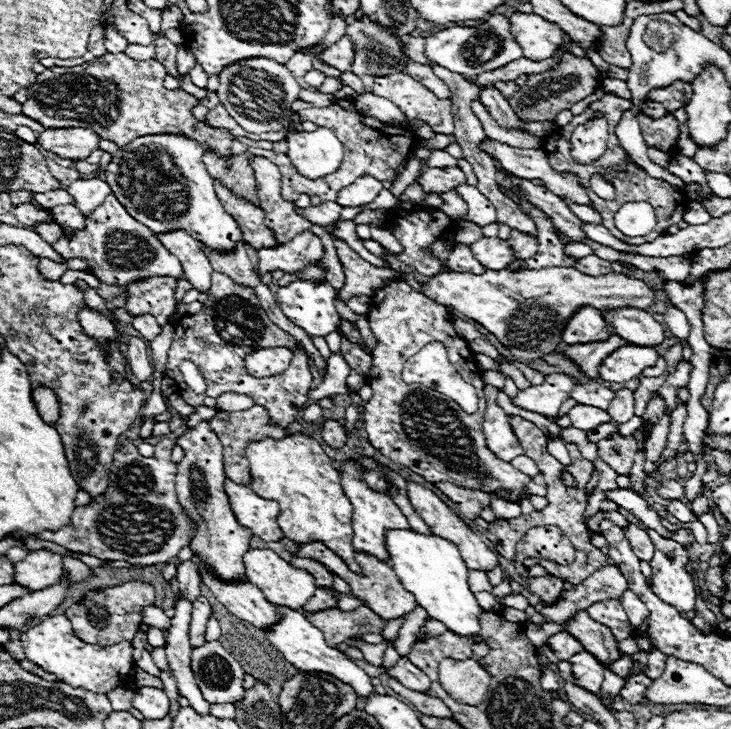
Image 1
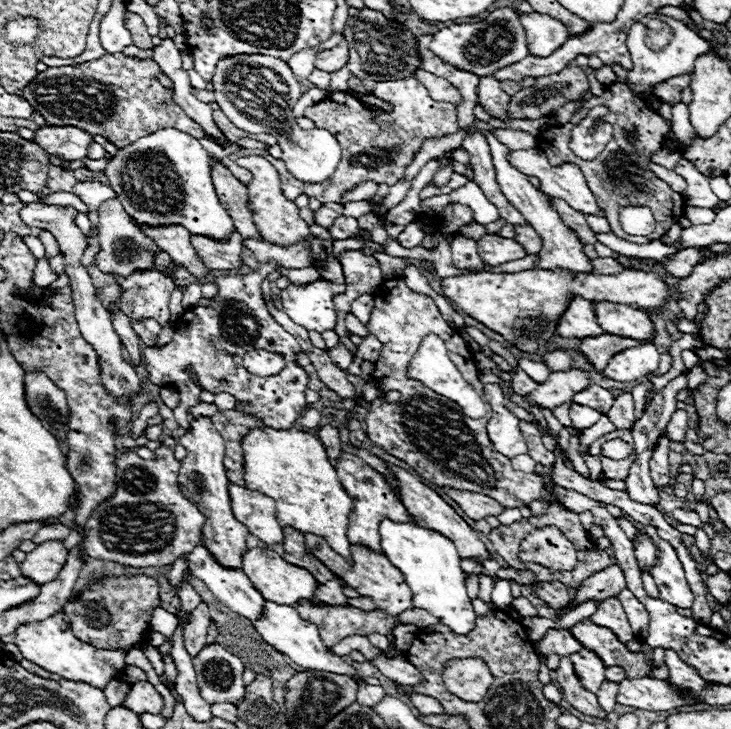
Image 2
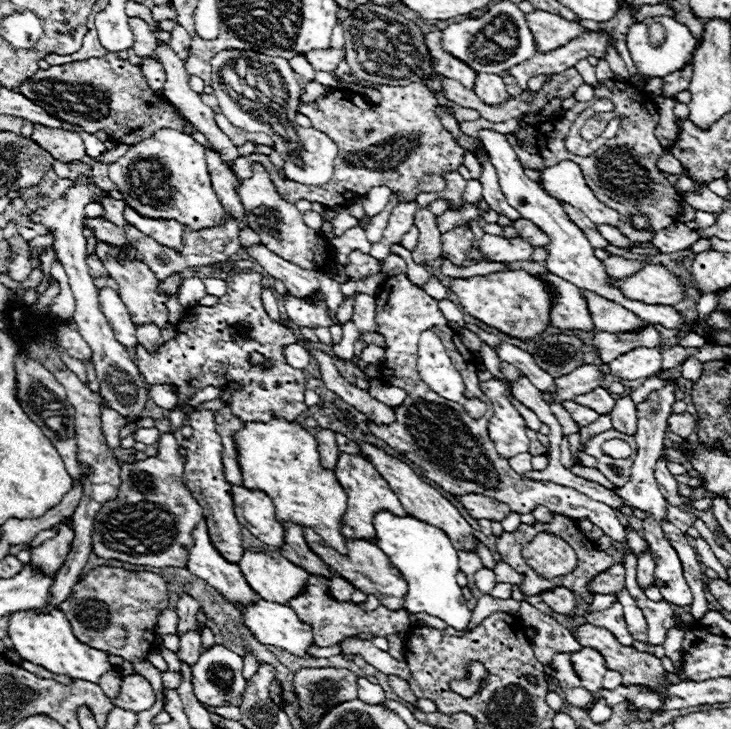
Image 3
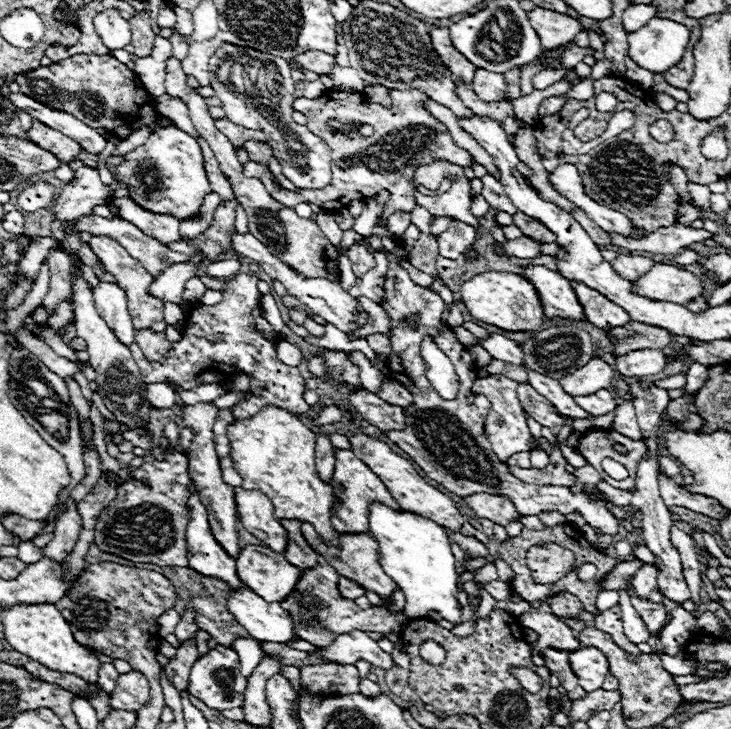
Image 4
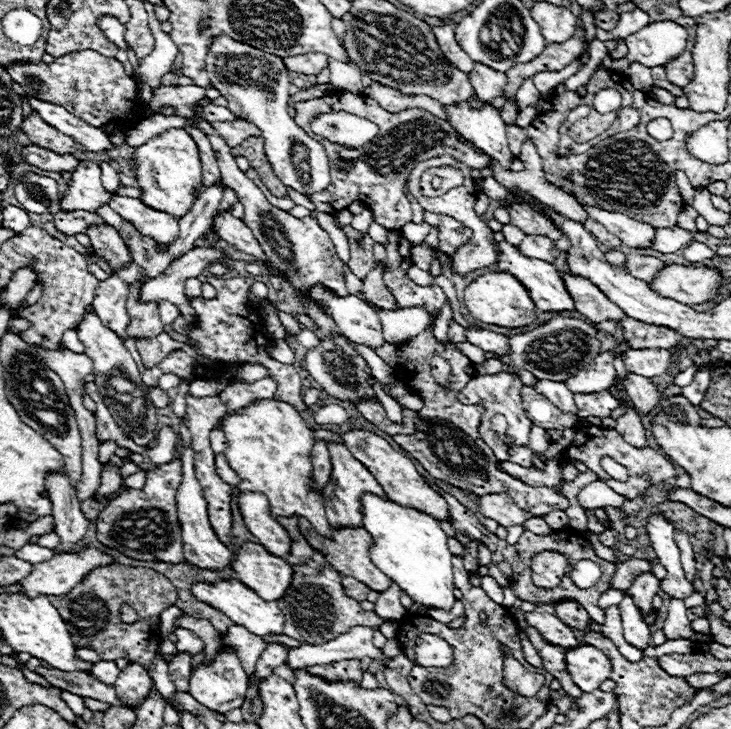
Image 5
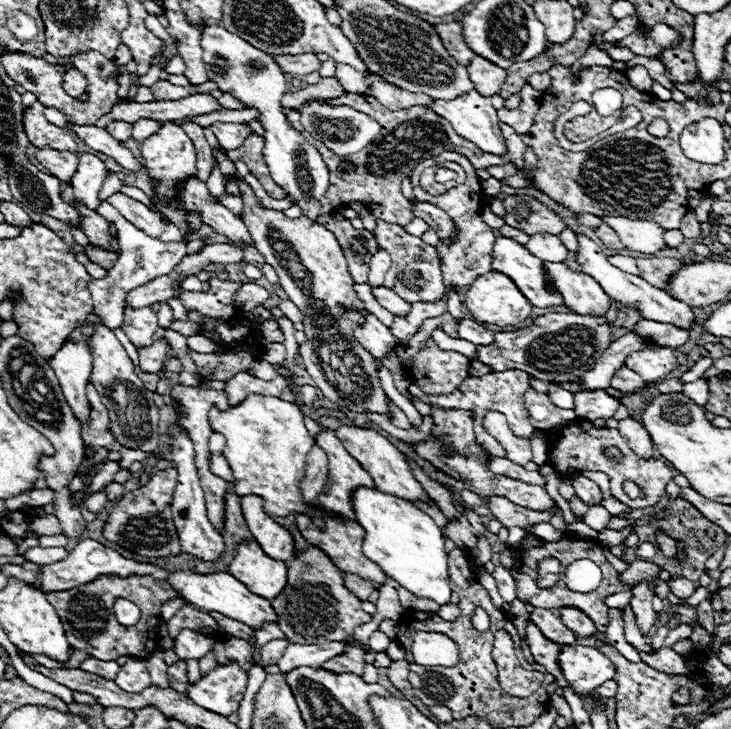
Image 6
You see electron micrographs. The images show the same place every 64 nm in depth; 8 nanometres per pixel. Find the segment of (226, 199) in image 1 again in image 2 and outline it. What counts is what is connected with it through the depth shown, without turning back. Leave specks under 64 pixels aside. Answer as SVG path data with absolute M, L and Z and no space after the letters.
M216 164L212 168L212 180L218 194L220 204L224 204L224 210L232 216L236 230L242 234L242 238L262 238L256 230L256 224L252 220L254 212L248 208L248 196L246 186L240 184L224 166Z

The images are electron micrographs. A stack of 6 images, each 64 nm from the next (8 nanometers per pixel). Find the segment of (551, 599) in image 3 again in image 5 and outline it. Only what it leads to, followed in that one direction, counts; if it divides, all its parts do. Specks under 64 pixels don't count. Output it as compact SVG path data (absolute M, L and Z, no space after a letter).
M562 600L560 604L554 604L556 616L560 616L560 620L564 620L568 626L574 628L586 628L590 616L584 612L584 608L580 608L580 604L576 604L576 600Z

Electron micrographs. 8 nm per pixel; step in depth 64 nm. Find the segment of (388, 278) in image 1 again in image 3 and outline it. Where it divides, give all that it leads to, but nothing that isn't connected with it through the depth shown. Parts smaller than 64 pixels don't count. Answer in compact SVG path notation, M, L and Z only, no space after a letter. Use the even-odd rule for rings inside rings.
M352 250L348 254L348 262L344 264L346 276L350 276L352 280L362 280L362 278L374 274L378 268L380 268L378 260L372 258L370 254L360 252L360 250ZM346 296L346 300L338 306L338 320L342 326L352 318L352 302L354 302L354 296Z

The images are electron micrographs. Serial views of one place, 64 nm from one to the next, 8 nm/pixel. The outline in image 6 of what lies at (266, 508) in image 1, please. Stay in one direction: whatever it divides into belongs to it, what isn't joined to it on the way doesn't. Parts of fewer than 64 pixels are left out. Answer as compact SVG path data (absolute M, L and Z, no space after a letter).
M244 496L242 500L242 512L244 520L248 524L248 530L252 532L254 540L262 546L262 550L276 560L292 560L294 558L294 540L290 532L274 522L262 506L262 498L258 496Z

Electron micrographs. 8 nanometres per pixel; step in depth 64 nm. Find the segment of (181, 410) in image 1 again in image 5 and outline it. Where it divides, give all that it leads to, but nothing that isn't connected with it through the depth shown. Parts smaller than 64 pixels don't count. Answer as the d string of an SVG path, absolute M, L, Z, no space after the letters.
M154 386L154 388L148 388L148 398L152 400L152 404L156 408L166 408L170 404L170 398L168 394L160 388L160 386Z

